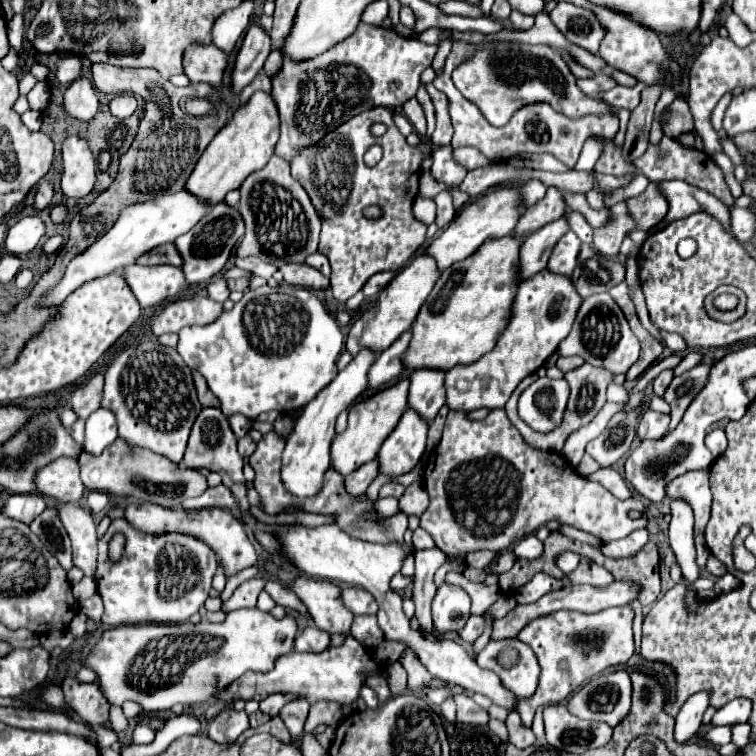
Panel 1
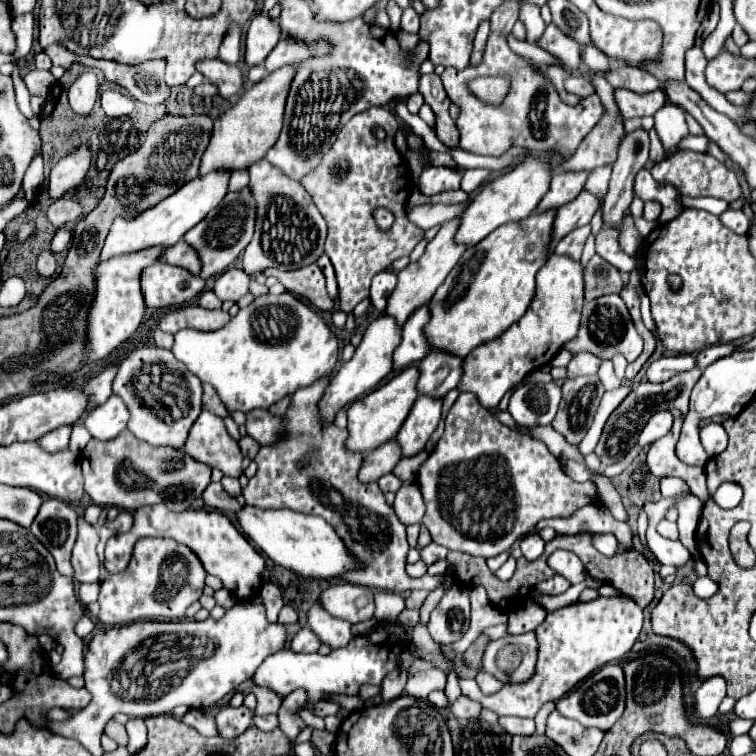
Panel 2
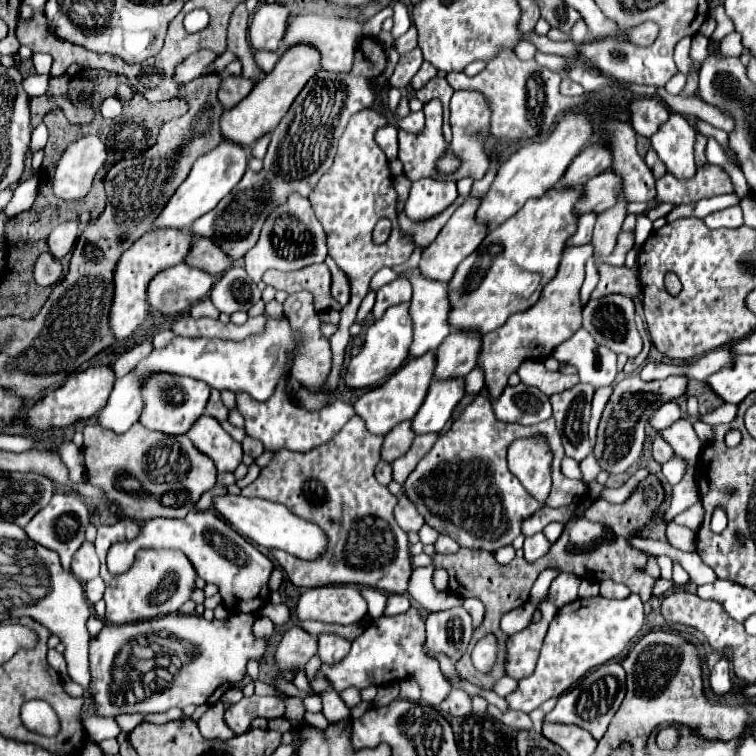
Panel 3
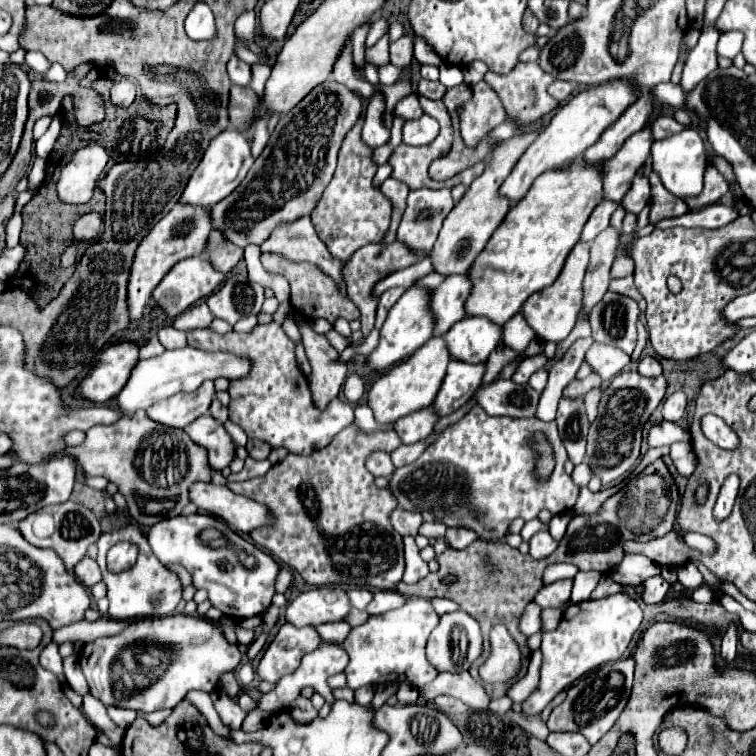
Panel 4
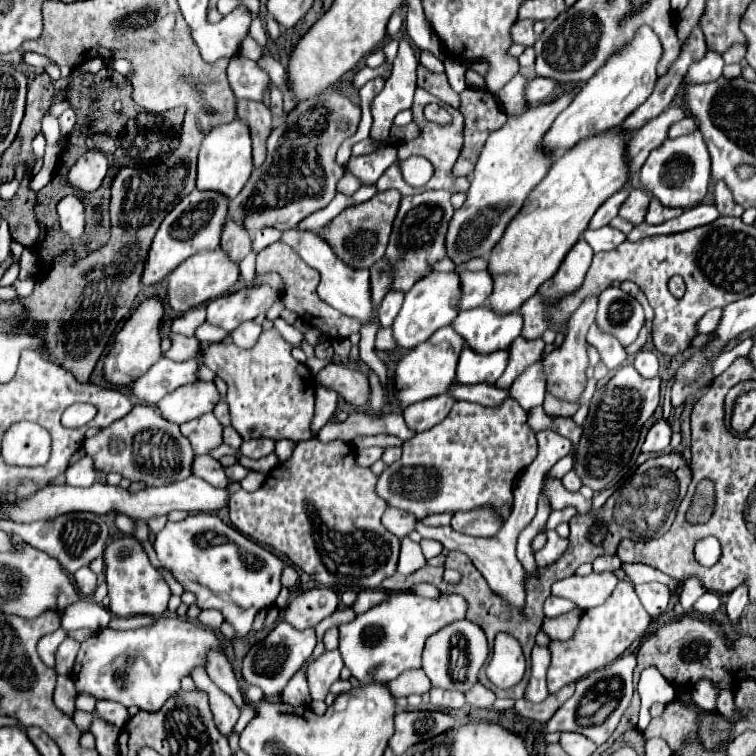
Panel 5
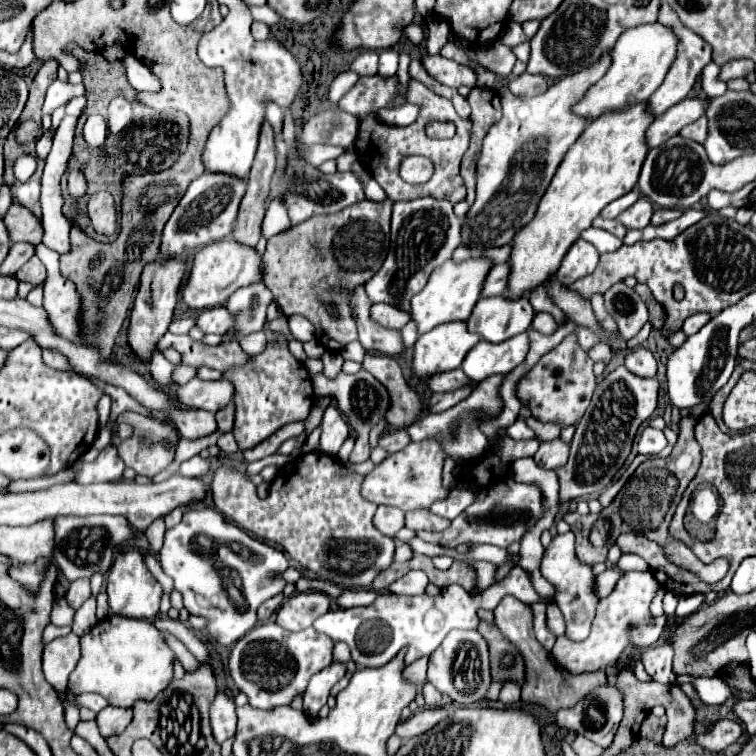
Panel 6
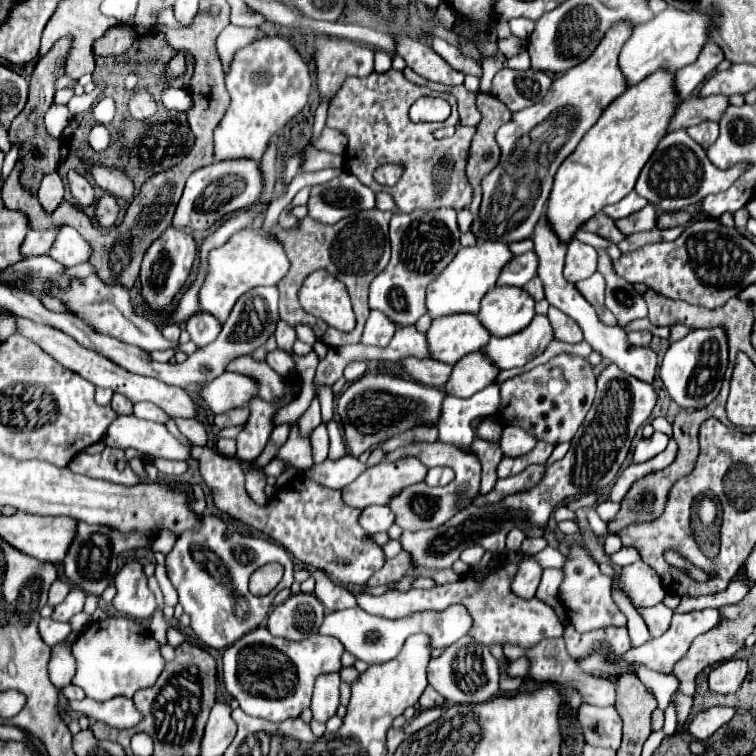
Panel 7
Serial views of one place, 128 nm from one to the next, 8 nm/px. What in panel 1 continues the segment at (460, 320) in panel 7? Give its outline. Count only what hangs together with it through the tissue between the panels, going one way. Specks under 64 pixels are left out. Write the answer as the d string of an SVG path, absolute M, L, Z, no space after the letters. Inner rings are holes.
M402 378L400 382L396 382L384 390L378 390L376 394L356 402L348 410L348 428L342 434L336 434L336 438L332 442L332 450L330 450L332 466L340 474L350 474L364 462L370 462L376 458L380 444L384 444L384 440L388 438L388 432L392 432L392 428L396 428L400 416L408 408L408 384L410 384L410 380Z

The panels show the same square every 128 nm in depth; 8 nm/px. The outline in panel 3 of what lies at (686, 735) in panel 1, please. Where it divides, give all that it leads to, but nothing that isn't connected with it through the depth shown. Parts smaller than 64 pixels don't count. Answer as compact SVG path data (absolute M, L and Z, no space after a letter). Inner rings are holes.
M722 654L710 672L710 688L716 694L726 694L730 690L730 686L732 686L732 682L730 682L730 660L726 654Z

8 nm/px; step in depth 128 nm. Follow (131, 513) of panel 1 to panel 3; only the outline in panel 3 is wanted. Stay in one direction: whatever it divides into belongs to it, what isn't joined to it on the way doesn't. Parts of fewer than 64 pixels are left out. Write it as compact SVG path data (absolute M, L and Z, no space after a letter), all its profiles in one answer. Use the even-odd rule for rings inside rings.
M192 510L184 518L156 518L156 520L144 522L144 526L140 530L140 538L132 540L132 542L118 542L108 550L108 570L110 573L118 575L128 571L140 548L182 550L186 554L186 558L192 562L196 574L204 582L218 586L220 596L222 596L222 604L230 614L234 614L234 612L260 612L270 600L268 578L274 570L272 560L268 556L264 556L248 540L244 540L236 530L232 530L212 510L206 510L206 512Z

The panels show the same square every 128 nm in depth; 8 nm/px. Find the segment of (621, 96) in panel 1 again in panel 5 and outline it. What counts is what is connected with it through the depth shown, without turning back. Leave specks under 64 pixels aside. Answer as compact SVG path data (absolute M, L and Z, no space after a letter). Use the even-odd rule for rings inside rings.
M686 116L684 120L676 122L676 126L672 124L672 128L670 128L668 136L670 136L670 138L678 138L678 136L692 134L692 132L696 132L696 130L698 130L698 124L696 124L696 120L694 120L692 116Z

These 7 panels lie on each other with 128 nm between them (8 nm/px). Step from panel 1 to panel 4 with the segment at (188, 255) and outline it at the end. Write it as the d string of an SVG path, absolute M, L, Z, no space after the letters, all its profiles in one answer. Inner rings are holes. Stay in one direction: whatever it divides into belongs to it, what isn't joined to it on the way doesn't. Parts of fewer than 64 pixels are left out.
M336 82L316 86L300 104L280 116L264 152L256 158L240 188L212 206L214 228L244 248L252 242L262 244L282 224L310 216L334 176L340 144L360 114L362 100L346 86Z

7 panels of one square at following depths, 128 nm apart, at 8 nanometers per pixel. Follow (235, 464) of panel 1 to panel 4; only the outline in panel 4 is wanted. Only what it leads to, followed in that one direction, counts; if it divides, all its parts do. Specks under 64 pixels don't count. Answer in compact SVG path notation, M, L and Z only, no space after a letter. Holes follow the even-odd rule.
M210 414L196 418L184 428L184 432L198 444L208 450L208 462L212 468L222 470L234 458L234 444L224 426L214 420Z

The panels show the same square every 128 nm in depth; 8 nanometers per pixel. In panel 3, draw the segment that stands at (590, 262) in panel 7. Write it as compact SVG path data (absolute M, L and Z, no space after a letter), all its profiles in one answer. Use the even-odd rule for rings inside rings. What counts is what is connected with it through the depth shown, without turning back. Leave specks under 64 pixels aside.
M592 244L566 248L562 254L562 264L556 272L556 278L552 278L552 282L544 288L540 300L528 310L512 314L512 318L508 318L508 322L502 328L488 332L484 336L478 366L484 368L490 396L498 396L500 390L504 390L508 376L516 372L524 360L532 358L542 362L542 358L548 358L560 342L568 340L582 326L580 286L584 282L584 266L590 256L592 256Z

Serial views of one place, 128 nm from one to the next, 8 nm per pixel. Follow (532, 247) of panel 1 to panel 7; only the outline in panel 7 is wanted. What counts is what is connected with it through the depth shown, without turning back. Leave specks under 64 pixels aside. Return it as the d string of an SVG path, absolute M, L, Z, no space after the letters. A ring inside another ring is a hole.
M708 96L708 98L688 98L678 106L678 112L670 124L670 130L676 128L688 128L694 124L700 124L702 120L720 122L726 108L730 106L728 96Z

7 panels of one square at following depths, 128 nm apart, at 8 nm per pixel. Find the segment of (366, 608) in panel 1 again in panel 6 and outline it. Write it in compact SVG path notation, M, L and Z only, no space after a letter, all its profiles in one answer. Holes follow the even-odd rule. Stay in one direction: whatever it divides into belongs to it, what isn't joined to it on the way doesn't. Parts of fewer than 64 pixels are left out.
M298 592L278 608L276 624L288 632L300 632L314 624L318 616L330 610L330 598L320 592Z

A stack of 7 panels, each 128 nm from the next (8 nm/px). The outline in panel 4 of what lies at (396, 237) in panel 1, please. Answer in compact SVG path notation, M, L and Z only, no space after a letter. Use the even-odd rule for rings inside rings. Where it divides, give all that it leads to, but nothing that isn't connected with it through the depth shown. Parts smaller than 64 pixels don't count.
M360 118L352 128L352 132L348 132L348 136L344 138L338 154L338 168L334 172L334 178L312 212L312 224L318 236L332 252L332 256L340 260L348 260L360 246L366 246L370 242L380 242L384 232L388 230L390 212L392 212L392 206L384 198L384 194L372 186L376 164L372 164L370 160L372 150L364 146L360 140L362 122L364 118ZM308 322L300 324L302 344L306 348L306 356L312 366L312 374L308 376L312 398L316 408L324 410L342 390L346 380L346 364L338 364L338 352L328 344L328 340L314 332Z

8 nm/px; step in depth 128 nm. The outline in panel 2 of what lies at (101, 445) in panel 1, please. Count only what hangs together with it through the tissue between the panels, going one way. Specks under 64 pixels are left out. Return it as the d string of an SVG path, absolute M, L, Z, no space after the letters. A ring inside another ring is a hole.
M112 394L104 404L92 408L84 420L84 426L88 432L98 440L110 440L116 438L128 424L130 412L124 400L116 394Z

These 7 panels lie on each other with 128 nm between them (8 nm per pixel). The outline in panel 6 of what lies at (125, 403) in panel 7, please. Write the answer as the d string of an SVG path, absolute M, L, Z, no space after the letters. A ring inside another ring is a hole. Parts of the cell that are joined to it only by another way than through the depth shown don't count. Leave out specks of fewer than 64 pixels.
M122 412L118 420L134 426L136 430L130 440L112 440L128 468L136 470L140 476L156 476L174 460L174 448L166 450L158 444L160 438L170 438L174 444L178 442L178 432L172 426L158 420L158 432L152 432L154 418L136 412Z

